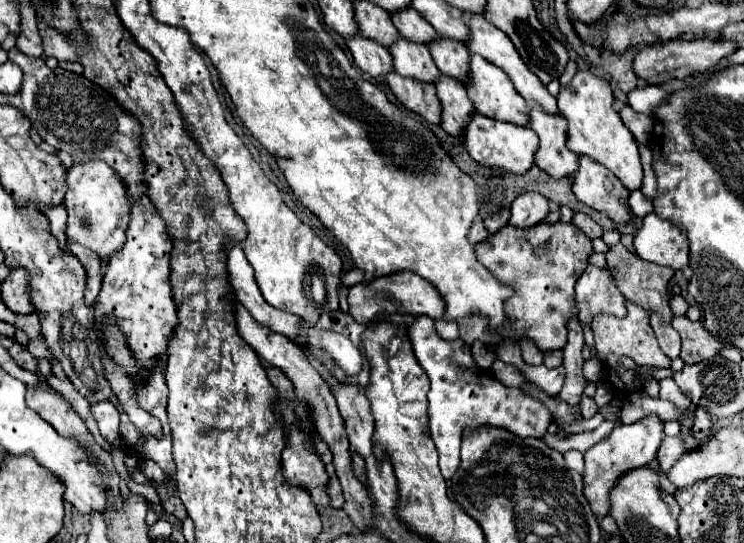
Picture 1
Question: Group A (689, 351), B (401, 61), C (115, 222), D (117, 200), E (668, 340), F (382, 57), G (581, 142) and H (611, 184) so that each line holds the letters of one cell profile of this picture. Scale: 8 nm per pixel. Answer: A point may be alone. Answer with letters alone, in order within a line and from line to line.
A
B
C D
E
F
G
H

